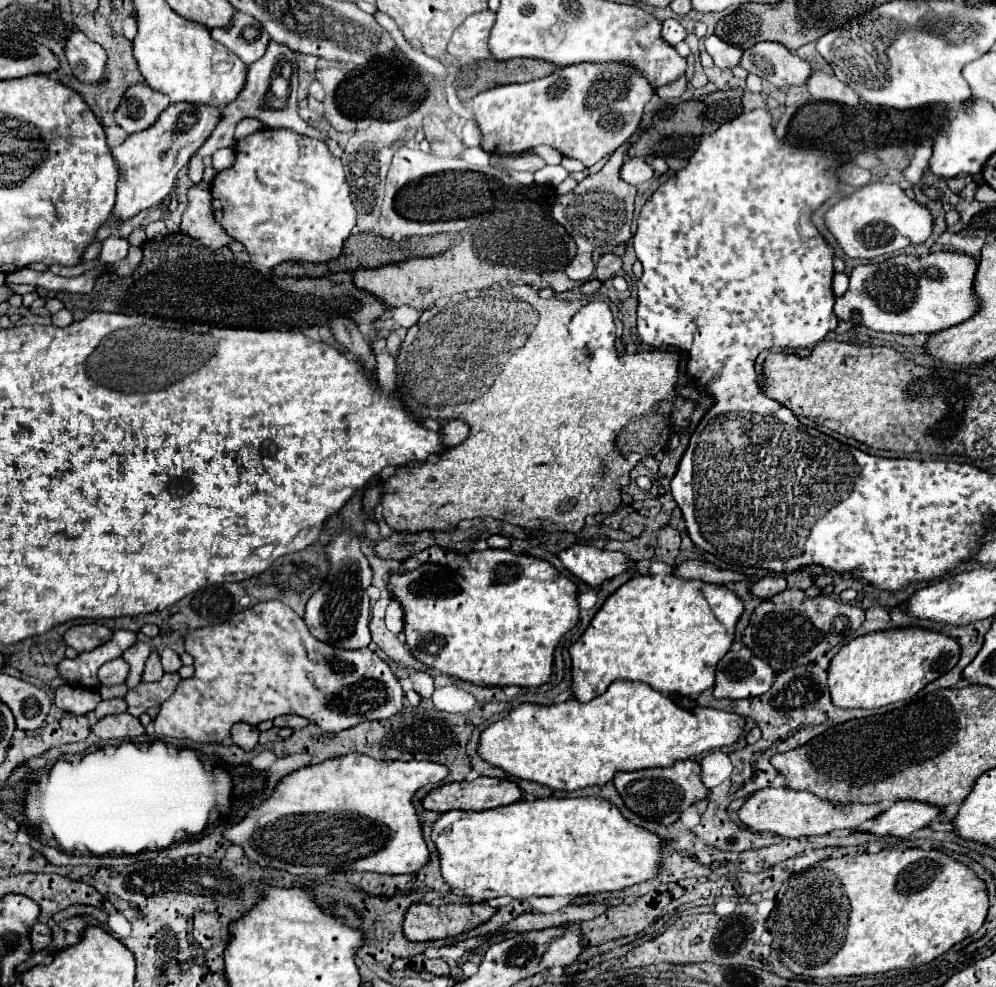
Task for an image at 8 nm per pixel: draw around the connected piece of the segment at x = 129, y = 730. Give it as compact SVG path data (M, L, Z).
M117 714L117 716L107 716L103 720L97 720L91 726L91 732L103 740L107 738L117 738L117 740L133 740L145 732L141 726L139 718L131 714Z

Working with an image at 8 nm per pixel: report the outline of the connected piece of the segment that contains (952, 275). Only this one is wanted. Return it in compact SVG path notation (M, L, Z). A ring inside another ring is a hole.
M933 252L929 256L893 256L885 260L883 264L867 264L867 266L855 266L849 276L849 290L845 296L837 298L835 302L835 314L839 320L851 320L853 310L861 314L861 324L877 330L877 332L895 332L895 334L935 334L941 330L947 330L951 326L957 326L961 322L967 322L975 312L979 312L979 302L975 300L975 282L977 274L977 260L967 254L959 252Z

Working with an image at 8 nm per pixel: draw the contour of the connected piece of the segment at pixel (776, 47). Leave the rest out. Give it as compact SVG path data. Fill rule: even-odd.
M779 42L755 44L743 52L739 66L749 74L757 74L759 78L769 80L777 88L805 84L811 76L809 64Z

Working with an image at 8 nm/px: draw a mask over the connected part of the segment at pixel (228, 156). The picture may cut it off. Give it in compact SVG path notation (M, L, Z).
M221 148L213 154L213 168L229 168L235 162L235 152L231 148Z

